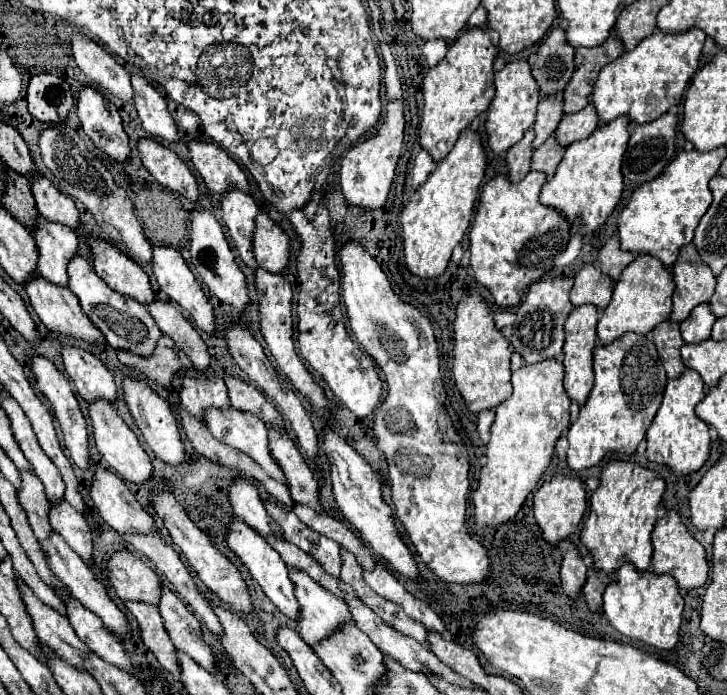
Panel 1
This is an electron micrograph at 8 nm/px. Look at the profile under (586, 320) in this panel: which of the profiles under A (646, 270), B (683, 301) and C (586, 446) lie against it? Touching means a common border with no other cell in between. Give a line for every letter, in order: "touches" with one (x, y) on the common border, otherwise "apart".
A: touches (596, 327)
B: apart
C: touches (593, 375)

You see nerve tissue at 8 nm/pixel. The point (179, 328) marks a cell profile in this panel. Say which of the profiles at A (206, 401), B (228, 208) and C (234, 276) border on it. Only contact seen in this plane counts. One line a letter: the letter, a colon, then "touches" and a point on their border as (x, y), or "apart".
A: touches (201, 373)
B: apart
C: apart

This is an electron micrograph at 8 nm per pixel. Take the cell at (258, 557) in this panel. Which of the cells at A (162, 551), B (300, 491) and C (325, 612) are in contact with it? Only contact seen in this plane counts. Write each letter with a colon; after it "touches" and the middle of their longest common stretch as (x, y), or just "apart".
A: apart
B: apart
C: touches (294, 593)

